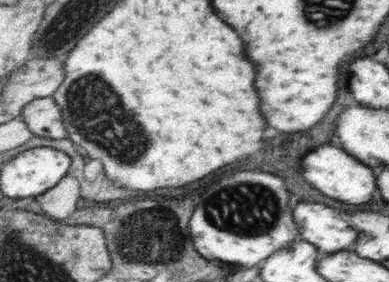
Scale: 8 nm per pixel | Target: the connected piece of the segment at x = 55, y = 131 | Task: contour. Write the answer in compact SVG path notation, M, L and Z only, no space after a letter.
M54 96L37 99L25 107L26 123L34 133L52 139L69 137L69 131L64 121L63 107Z

